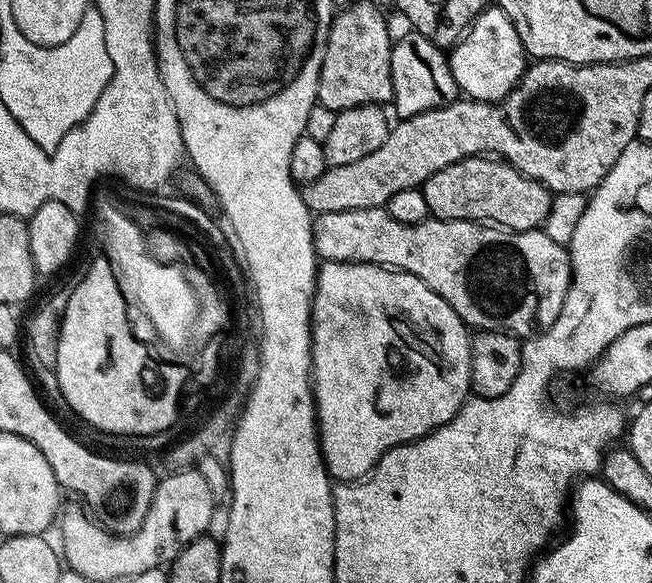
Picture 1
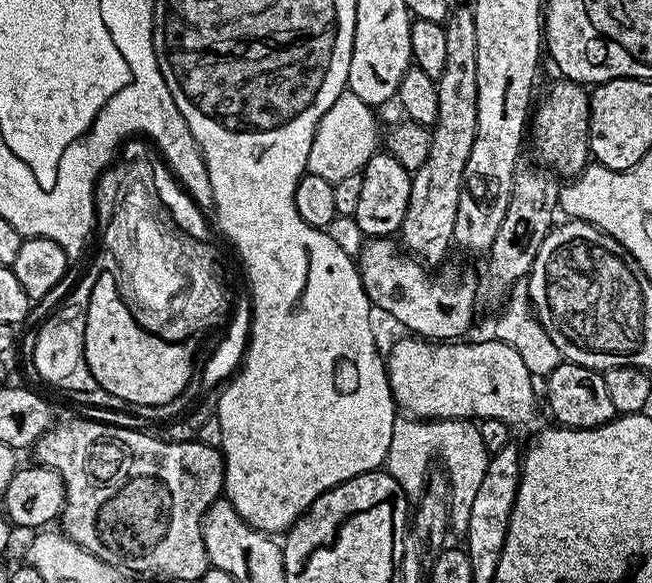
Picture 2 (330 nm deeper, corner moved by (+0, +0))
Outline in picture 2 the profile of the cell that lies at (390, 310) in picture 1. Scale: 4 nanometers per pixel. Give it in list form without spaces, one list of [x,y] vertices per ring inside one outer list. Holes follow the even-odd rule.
[[[423,338],[407,339],[398,341],[389,352],[386,352],[386,367],[392,397],[405,413],[421,420],[455,420],[458,414],[471,414],[480,420],[501,420],[510,426],[528,424],[535,418],[536,388],[532,385],[534,377],[522,362],[521,355],[512,346],[495,338],[476,340],[473,344],[464,344],[465,342],[435,344]]]

